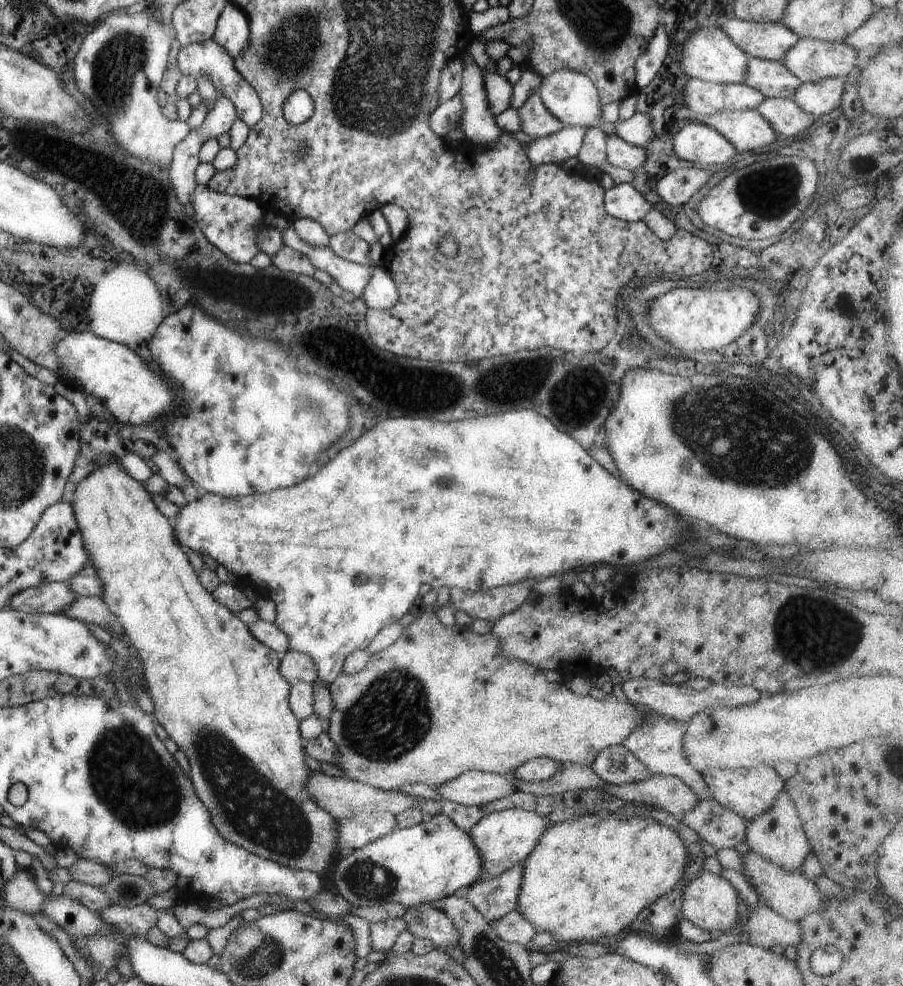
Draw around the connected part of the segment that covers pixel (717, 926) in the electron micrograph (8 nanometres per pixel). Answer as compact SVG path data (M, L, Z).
M699 870L699 874L683 886L681 892L682 918L689 920L695 928L707 930L711 934L725 932L737 923L737 897L737 890L727 880L706 870Z

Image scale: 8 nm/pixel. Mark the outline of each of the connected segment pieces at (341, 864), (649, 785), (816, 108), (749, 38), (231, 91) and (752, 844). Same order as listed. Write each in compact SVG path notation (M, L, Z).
M442 813L426 817L421 824L375 838L342 856L333 870L333 883L341 898L354 907L387 902L416 907L447 895L462 893L481 874L481 858L467 832Z
M653 773L649 780L643 782L615 786L607 783L601 791L609 796L621 798L623 802L663 809L676 817L689 812L697 804L693 791L679 778Z
M821 78L817 82L802 82L790 98L807 114L819 117L840 107L843 84L843 78Z
M734 17L718 26L747 56L763 60L780 61L785 50L799 40L781 22L747 22Z
M212 38L199 43L191 43L180 47L175 58L175 64L179 72L191 78L201 78L207 76L213 84L213 88L219 97L225 97L231 100L236 110L236 118L243 121L247 126L253 126L261 116L261 103L257 98L256 90L253 90L235 70L233 59L222 46L219 46Z
M785 791L780 792L777 800L773 802L773 806L769 810L765 810L763 814L745 821L744 840L750 850L753 850L757 856L761 856L767 862L773 863L780 870L785 872L797 870L800 872L801 863L805 860L805 856L809 854L810 844L805 838L795 805Z

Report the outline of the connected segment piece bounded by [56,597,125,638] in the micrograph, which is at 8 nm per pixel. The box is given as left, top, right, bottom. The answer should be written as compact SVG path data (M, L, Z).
M77 597L75 602L71 600L69 608L59 610L56 614L63 615L69 620L95 624L109 634L117 634L117 636L125 638L123 630L121 630L121 622L117 620L115 614L109 612L109 606L105 606L105 602L99 597Z

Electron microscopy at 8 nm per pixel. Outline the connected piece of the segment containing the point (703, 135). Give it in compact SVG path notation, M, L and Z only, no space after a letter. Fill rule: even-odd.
M701 123L681 126L673 138L673 154L691 165L723 164L738 153L717 130Z

